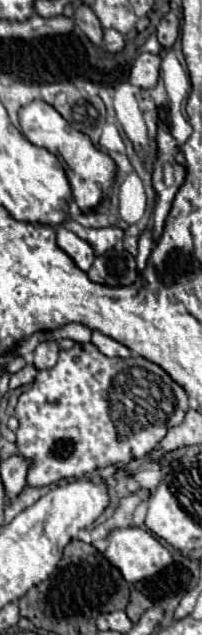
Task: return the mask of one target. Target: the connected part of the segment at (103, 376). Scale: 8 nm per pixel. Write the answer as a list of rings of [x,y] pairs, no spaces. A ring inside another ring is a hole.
[[[76,343],[72,349],[60,351],[58,363],[52,369],[38,371],[32,387],[28,387],[18,399],[16,417],[20,427],[16,431],[16,445],[26,459],[34,459],[34,465],[28,471],[28,485],[44,487],[60,479],[88,475],[94,469],[112,463],[144,457],[158,445],[170,427],[182,423],[186,409],[186,391],[156,363],[140,355],[132,355],[128,359],[108,359],[100,355],[92,343]]]

